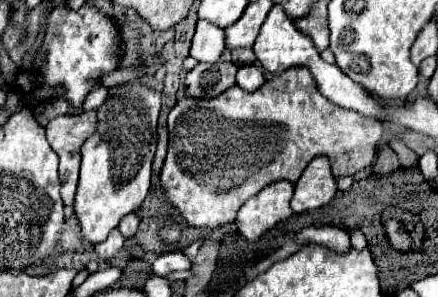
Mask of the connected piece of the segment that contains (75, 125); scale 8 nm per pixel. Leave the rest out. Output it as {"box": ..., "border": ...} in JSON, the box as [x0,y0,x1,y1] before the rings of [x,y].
{"box":[46,110,96,206],"border":[[[96,110],[72,116],[58,116],[48,122],[46,136],[54,152],[60,156],[60,184],[64,206],[74,204],[80,168],[80,146],[96,132]]]}

